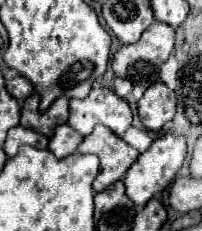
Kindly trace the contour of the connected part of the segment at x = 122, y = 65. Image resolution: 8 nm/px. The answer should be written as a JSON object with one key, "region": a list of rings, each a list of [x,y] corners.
{"region":[[[154,21],[140,37],[138,43],[132,43],[132,45],[122,45],[114,59],[112,59],[112,69],[118,77],[122,79],[130,79],[132,83],[154,83],[158,79],[158,71],[160,71],[160,65],[170,57],[174,49],[174,29],[166,23],[160,23],[160,21]]]}

